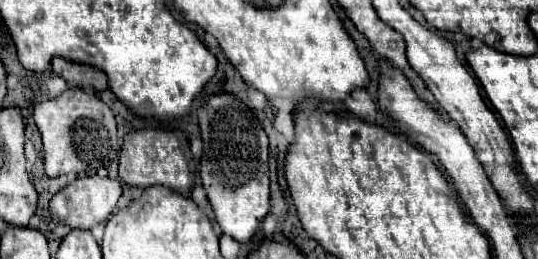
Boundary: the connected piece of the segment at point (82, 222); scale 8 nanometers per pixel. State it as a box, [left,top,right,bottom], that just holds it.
[49,177,121,229]

